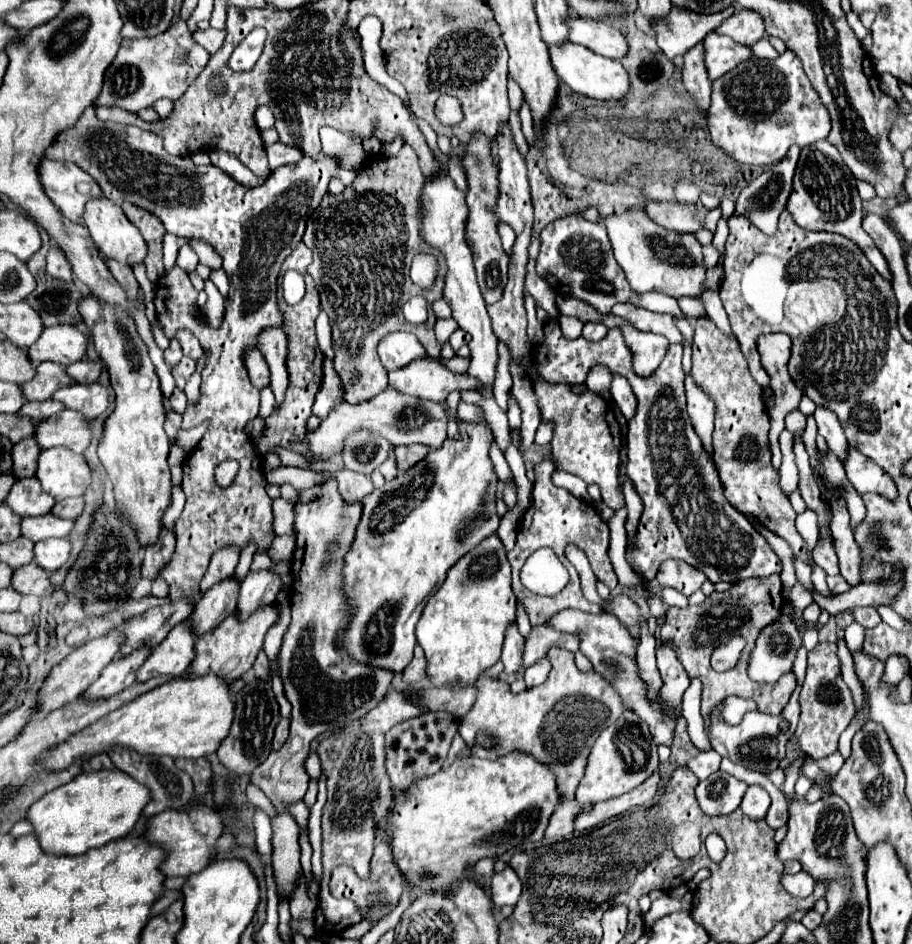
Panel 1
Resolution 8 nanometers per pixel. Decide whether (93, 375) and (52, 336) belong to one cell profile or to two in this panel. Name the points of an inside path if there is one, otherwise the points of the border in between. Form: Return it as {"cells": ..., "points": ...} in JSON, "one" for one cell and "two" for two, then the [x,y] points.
{"cells":"two","points":[[66,366],[72,365],[73,363],[83,360],[87,357]]}

